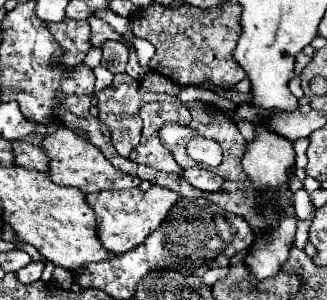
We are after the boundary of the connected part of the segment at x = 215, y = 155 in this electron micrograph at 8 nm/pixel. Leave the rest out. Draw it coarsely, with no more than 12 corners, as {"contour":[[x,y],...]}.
{"contour":[[207,140],[203,148],[187,148],[187,154],[205,166],[221,164],[221,148]]}

